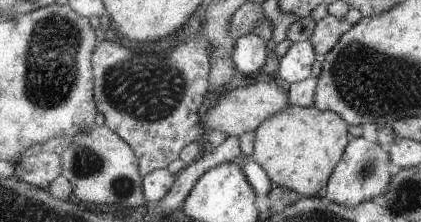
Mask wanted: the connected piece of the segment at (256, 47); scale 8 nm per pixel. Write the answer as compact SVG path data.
M256 34L239 37L235 41L234 63L240 73L250 75L264 67L268 57L266 40Z

